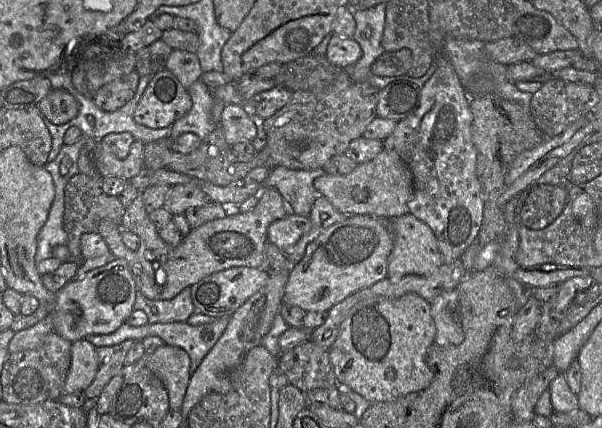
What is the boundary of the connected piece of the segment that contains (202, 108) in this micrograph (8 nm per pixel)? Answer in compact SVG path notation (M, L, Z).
M199 79L190 86L188 93L192 107L186 115L172 125L171 141L184 133L193 133L202 140L219 127L219 123L212 117L214 98L211 89Z

